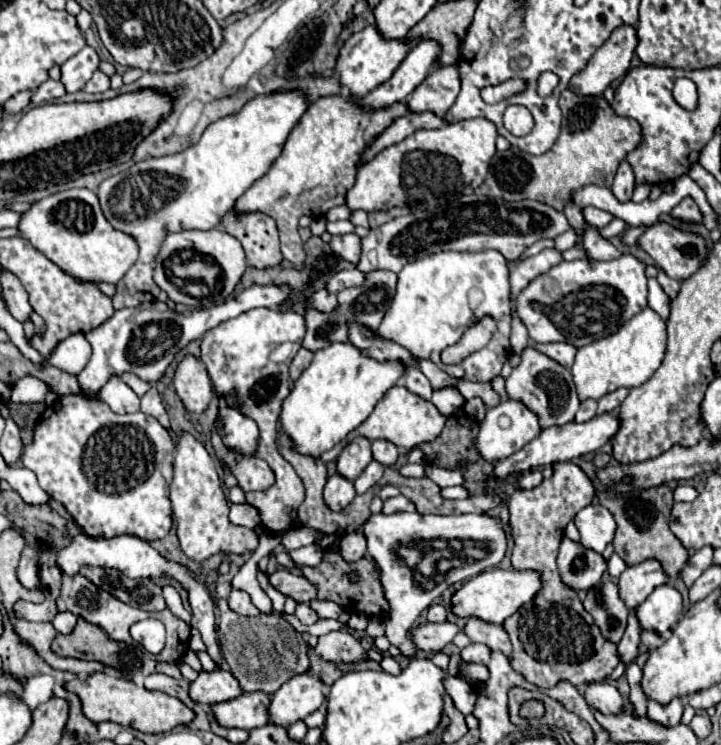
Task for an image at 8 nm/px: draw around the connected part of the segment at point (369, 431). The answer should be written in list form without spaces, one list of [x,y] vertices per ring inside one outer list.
[[[394,386],[376,404],[374,412],[354,432],[350,432],[348,440],[356,438],[356,436],[364,436],[368,440],[384,438],[384,440],[394,442],[400,448],[410,450],[422,442],[434,442],[440,436],[440,432],[444,430],[446,420],[448,420],[448,416],[440,414],[440,410],[430,400],[420,398],[418,394],[410,392],[406,386]]]

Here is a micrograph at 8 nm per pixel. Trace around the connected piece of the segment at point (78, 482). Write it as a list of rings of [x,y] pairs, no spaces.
[[[84,394],[60,396],[48,406],[34,426],[32,442],[22,454],[22,464],[38,476],[40,488],[50,498],[62,502],[78,526],[92,538],[114,538],[122,534],[132,534],[142,540],[164,538],[172,530],[172,506],[168,498],[172,462],[174,442],[154,416],[144,412],[118,416],[106,402]]]

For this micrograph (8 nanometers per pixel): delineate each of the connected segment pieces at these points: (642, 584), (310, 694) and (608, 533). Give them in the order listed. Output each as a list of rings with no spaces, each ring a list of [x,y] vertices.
[[[654,558],[644,560],[636,566],[628,566],[624,574],[620,574],[620,598],[632,610],[640,606],[658,586],[670,584],[670,576],[662,570],[662,564]]]
[[[310,672],[296,674],[288,682],[284,682],[282,688],[272,696],[270,718],[274,724],[288,726],[296,720],[304,720],[324,702],[324,682],[314,678]]]
[[[590,504],[580,510],[574,518],[574,524],[580,532],[580,542],[596,552],[602,552],[606,544],[612,542],[616,530],[614,516],[600,504]]]

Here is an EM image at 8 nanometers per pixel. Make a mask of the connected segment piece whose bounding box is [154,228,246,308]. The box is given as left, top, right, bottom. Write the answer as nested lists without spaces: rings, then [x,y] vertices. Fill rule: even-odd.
[[[210,228],[210,230],[182,230],[182,232],[168,232],[166,238],[164,238],[164,242],[162,242],[162,248],[160,248],[158,256],[156,256],[154,282],[156,282],[156,284],[168,294],[168,298],[174,300],[176,304],[186,304],[186,306],[196,306],[196,308],[208,304],[208,298],[202,298],[202,300],[200,300],[200,298],[194,298],[194,296],[186,294],[186,292],[174,282],[174,278],[172,278],[172,274],[170,274],[170,266],[174,266],[176,260],[180,260],[180,250],[194,250],[194,252],[198,252],[198,254],[210,256],[210,258],[220,266],[220,270],[222,270],[222,274],[224,274],[224,278],[226,278],[226,296],[232,294],[234,286],[238,284],[240,276],[242,276],[244,270],[246,270],[246,258],[244,258],[242,244],[240,244],[236,238],[232,238],[230,234],[226,234],[226,232],[218,230],[218,228]]]

